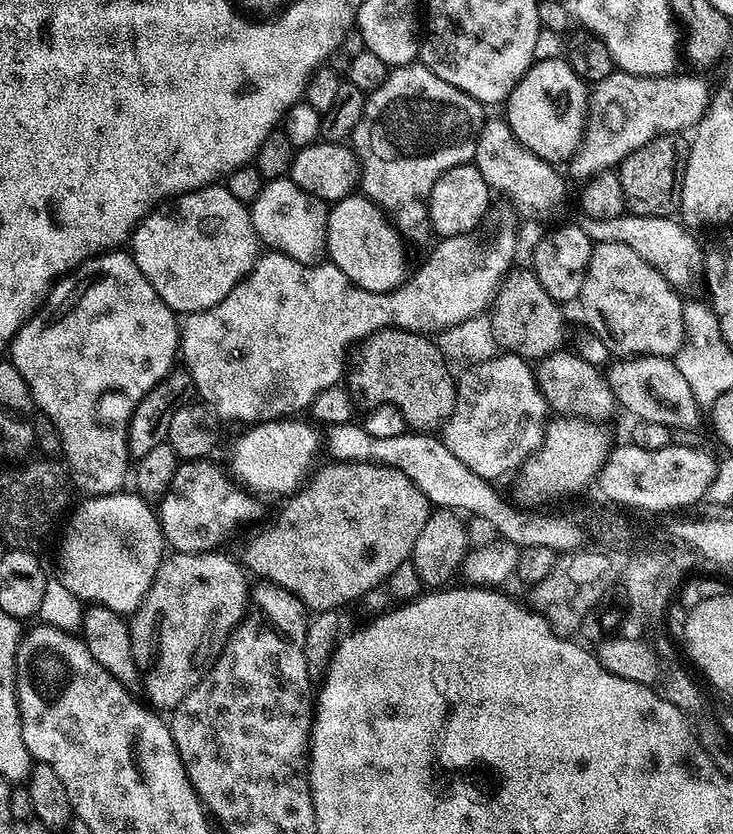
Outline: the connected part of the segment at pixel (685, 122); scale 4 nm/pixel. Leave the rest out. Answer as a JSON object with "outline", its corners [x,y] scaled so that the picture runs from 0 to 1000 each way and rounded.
{"outline":[[[844,84],[835,85],[829,92],[821,94],[819,97],[810,101],[810,104],[805,110],[805,119],[802,121],[802,146],[797,152],[797,170],[791,175],[790,182],[780,188],[779,192],[774,193],[772,201],[775,201],[774,210],[782,211],[787,218],[795,218],[802,215],[804,211],[813,211],[817,206],[825,204],[835,204],[844,198],[847,192],[851,192],[858,187],[859,183],[868,177],[881,175],[881,170],[887,170],[894,163],[910,163],[913,161],[928,161],[932,159],[932,153],[937,156],[948,155],[950,150],[955,147],[955,143],[960,139],[960,135],[966,132],[969,124],[969,106],[959,101],[958,97],[952,96],[947,91],[928,91],[929,89],[913,89],[910,91],[866,91],[858,86],[849,86]]]}

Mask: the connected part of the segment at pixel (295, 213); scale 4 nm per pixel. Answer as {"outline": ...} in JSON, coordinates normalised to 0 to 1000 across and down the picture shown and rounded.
{"outline":[[[396,213],[368,216],[341,246],[344,270],[356,294],[387,303],[413,317],[430,317],[447,296],[449,246],[428,233],[412,228]]]}

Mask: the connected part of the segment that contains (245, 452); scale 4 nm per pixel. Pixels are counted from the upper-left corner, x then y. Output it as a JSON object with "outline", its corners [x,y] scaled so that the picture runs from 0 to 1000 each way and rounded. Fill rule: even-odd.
{"outline":[[[383,501],[342,510],[334,517],[338,519],[325,524],[317,537],[315,565],[345,591],[367,590],[371,595],[382,595],[381,597],[402,591],[411,579],[409,570],[413,568],[415,560],[424,554],[426,546],[431,542],[432,514],[424,507],[420,508],[413,508],[409,501]]]}

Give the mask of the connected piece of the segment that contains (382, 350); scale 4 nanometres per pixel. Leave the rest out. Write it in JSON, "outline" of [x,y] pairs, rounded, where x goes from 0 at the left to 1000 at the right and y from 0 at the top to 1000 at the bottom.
{"outline":[[[531,391],[506,398],[499,406],[490,409],[488,416],[479,423],[477,435],[472,441],[472,464],[482,481],[490,488],[492,484],[497,492],[536,484],[548,492],[558,514],[588,519],[614,501],[622,486],[623,457],[619,454],[618,444],[608,438],[596,409],[589,405],[583,408],[578,403],[583,402],[544,391]]]}

